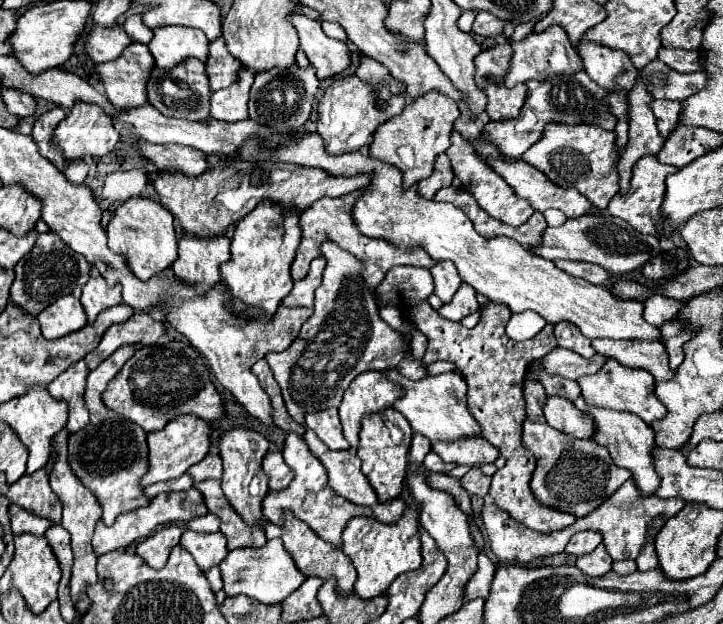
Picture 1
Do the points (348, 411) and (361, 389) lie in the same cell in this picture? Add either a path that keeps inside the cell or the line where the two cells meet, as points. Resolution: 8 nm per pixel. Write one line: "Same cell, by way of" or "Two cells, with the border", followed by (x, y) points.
Same cell, by way of (357, 402)

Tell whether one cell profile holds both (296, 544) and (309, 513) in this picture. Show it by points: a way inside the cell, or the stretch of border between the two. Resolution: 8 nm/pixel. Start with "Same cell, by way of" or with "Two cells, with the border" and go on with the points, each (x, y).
Two cells, with the border (268, 521), (271, 521), (273, 524), (282, 524), (284, 513), (290, 510), (323, 540), (337, 548), (341, 548)

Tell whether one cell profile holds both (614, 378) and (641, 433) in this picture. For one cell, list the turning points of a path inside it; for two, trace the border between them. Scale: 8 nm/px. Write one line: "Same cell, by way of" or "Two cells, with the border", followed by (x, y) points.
Two cells, with the border (581, 397), (585, 399), (589, 406), (619, 412), (630, 412), (631, 414), (636, 414), (643, 422), (651, 425)

